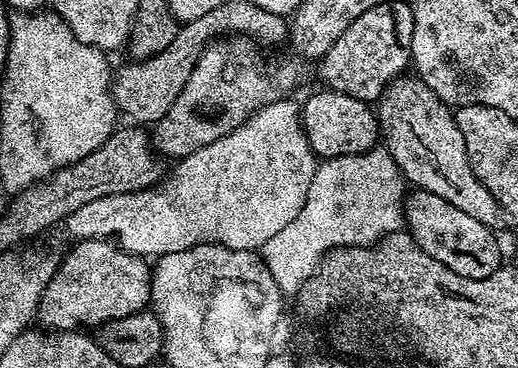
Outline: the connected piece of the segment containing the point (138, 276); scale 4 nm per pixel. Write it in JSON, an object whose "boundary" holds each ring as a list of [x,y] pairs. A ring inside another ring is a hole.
{"boundary":[[[87,238],[76,243],[77,247],[68,255],[62,257],[56,272],[51,276],[47,288],[43,292],[41,302],[37,305],[36,317],[41,318],[40,325],[52,328],[57,332],[73,332],[78,328],[100,328],[105,322],[110,322],[123,316],[137,314],[150,305],[149,284],[151,281],[151,266],[144,257],[122,250],[116,241],[103,238]]]}

